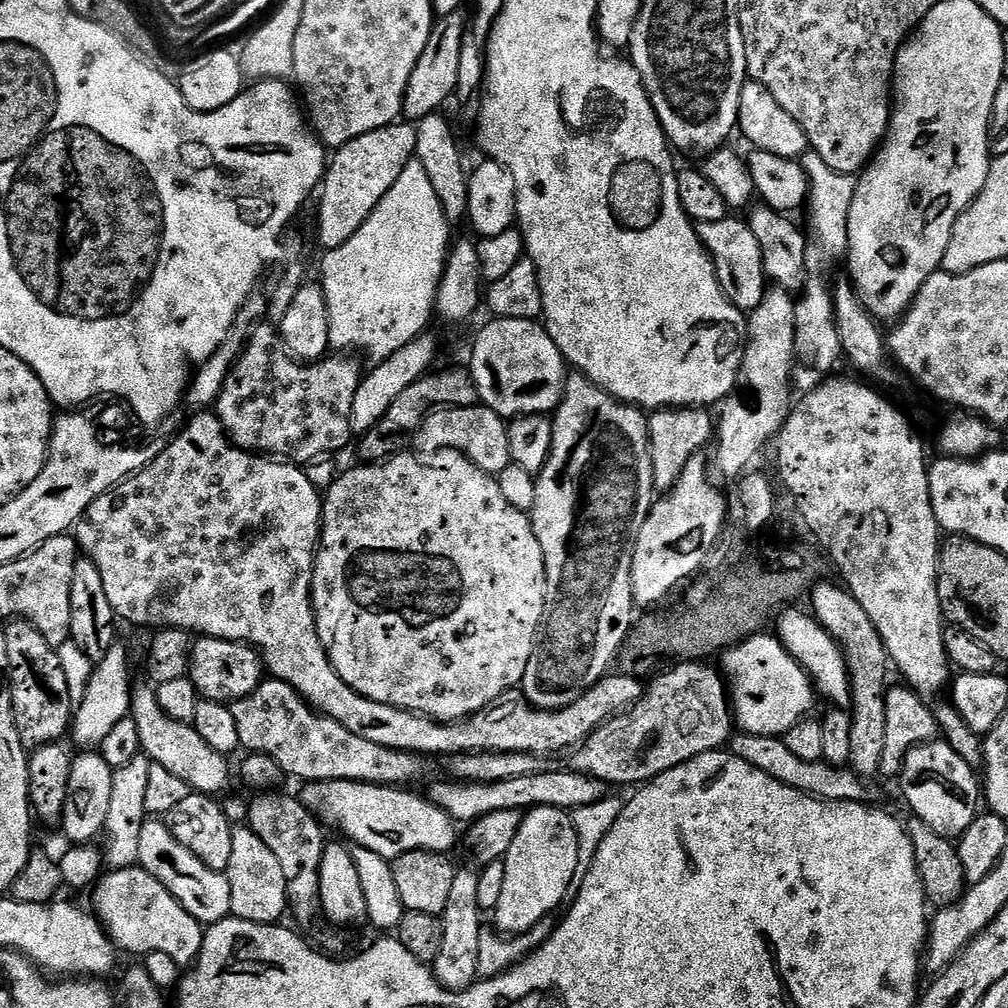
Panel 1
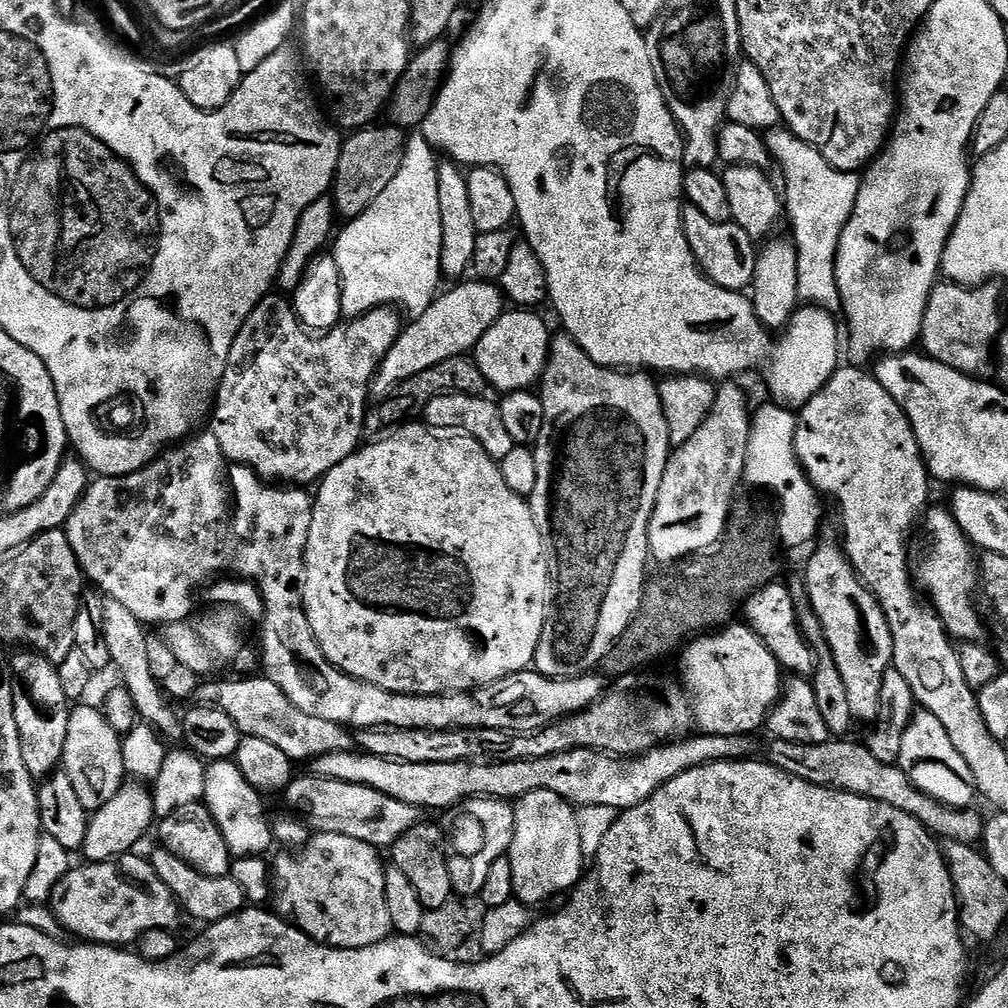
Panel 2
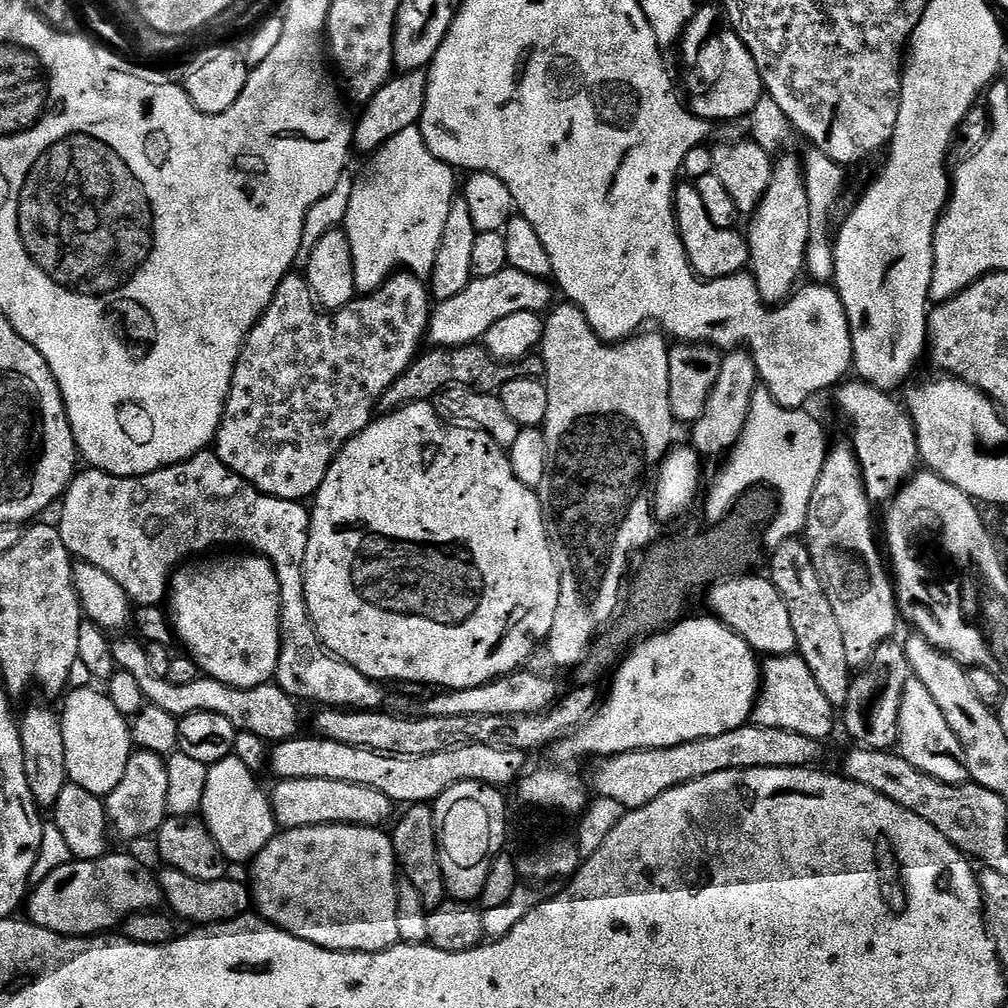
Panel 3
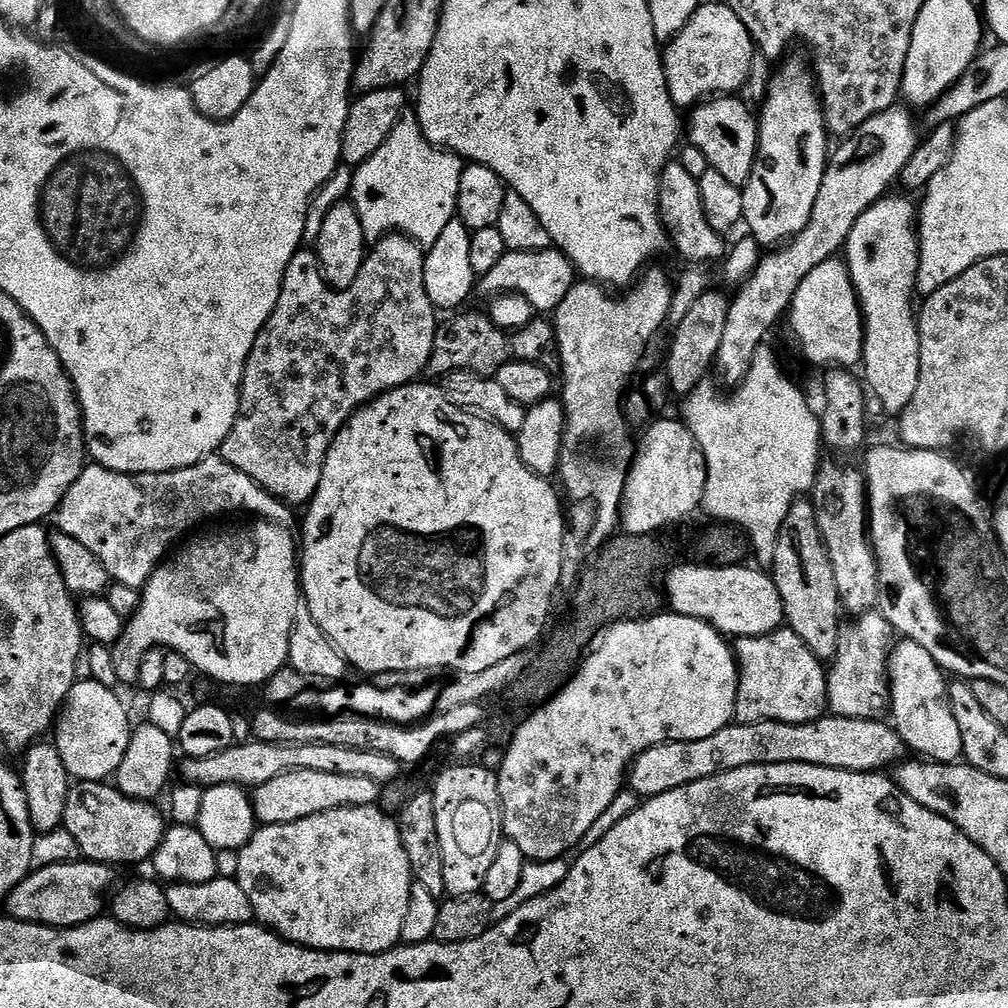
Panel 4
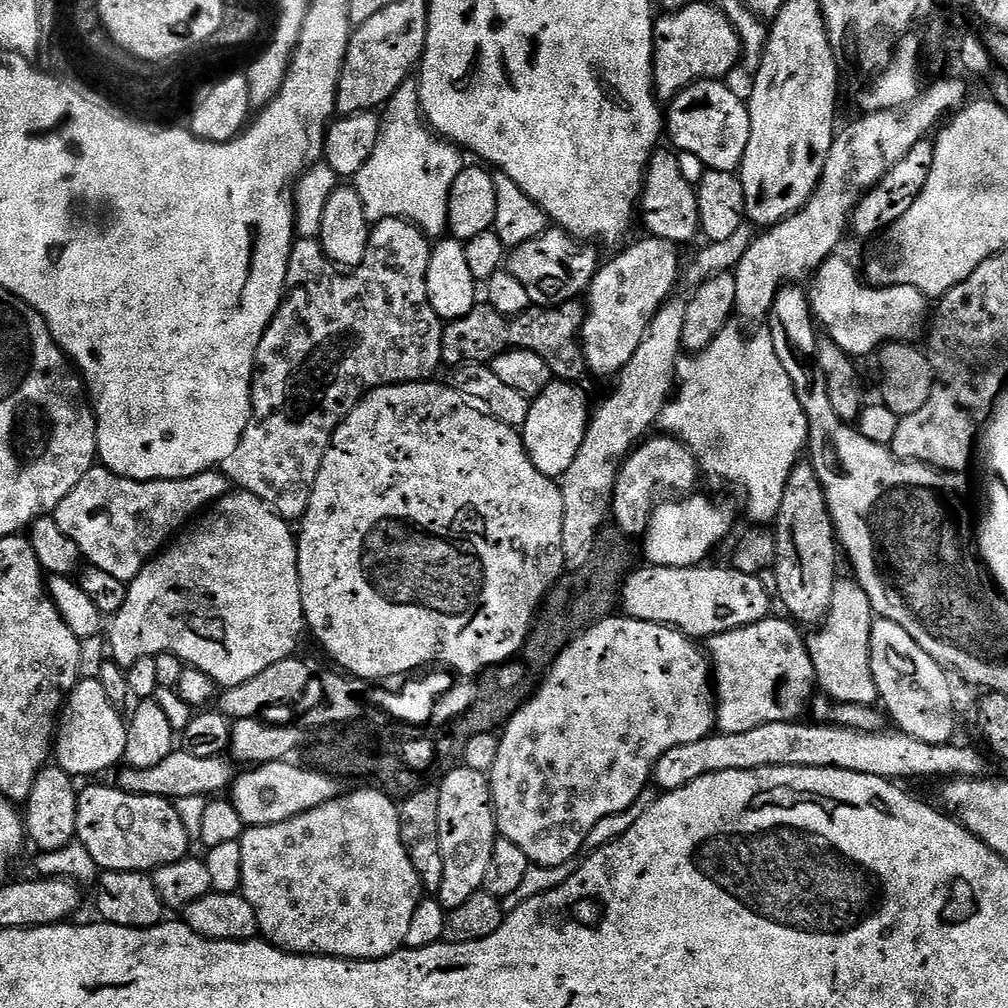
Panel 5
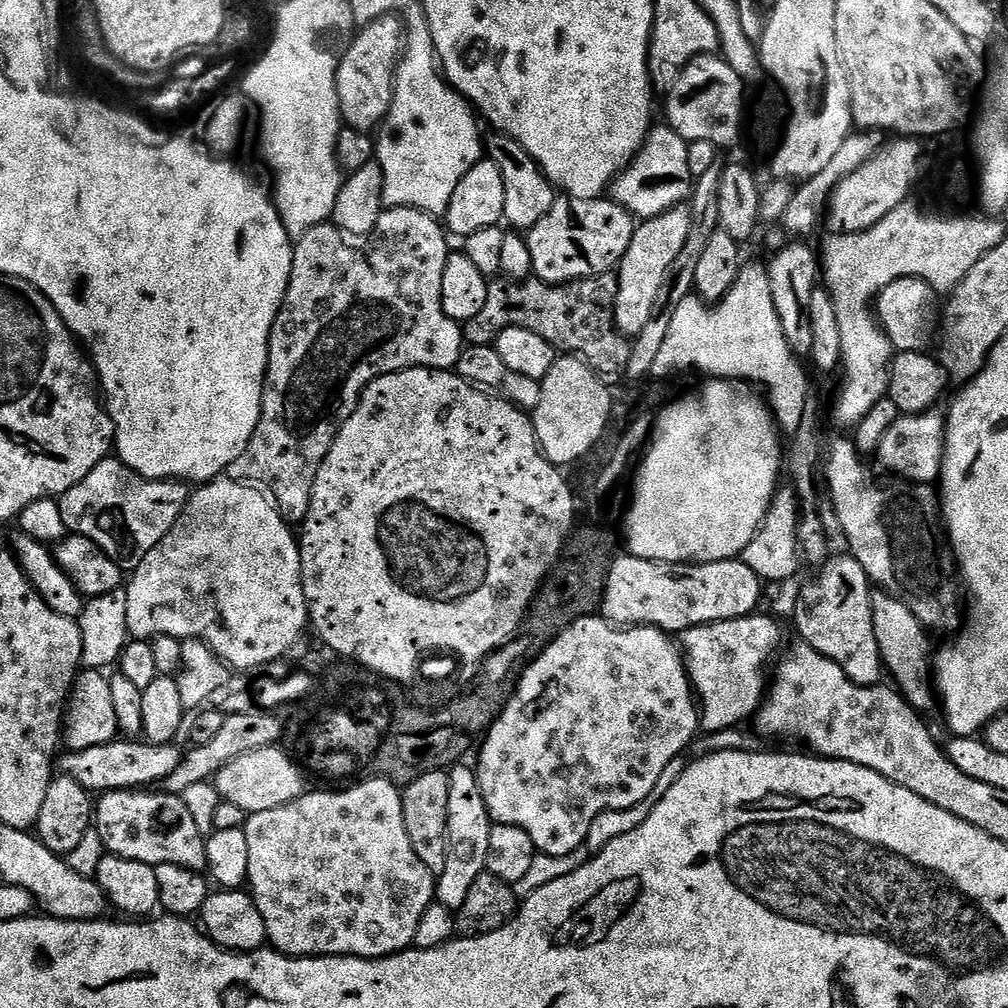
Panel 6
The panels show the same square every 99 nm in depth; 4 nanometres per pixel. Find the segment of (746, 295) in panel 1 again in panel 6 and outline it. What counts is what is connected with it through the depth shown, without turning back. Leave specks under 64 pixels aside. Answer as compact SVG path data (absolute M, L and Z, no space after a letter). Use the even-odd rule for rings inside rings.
M670 126L663 127L653 127L646 138L646 142L640 148L640 152L637 153L635 160L631 161L628 167L610 185L611 199L618 204L625 205L633 217L636 218L661 216L663 212L681 207L692 195L694 179L690 172L689 159L687 157L689 141L682 139Z

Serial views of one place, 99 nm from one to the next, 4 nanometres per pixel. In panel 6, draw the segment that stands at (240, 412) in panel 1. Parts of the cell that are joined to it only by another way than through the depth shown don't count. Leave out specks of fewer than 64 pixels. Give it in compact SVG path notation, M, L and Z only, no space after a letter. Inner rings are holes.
M388 208L381 212L378 222L374 226L371 236L367 237L365 248L355 252L335 224L319 224L295 241L292 249L292 269L290 270L290 282L284 295L282 306L274 318L274 326L270 330L270 342L268 343L268 369L264 371L264 393L262 394L262 410L258 418L258 426L242 454L227 470L227 475L233 480L242 480L253 486L259 486L267 492L280 515L288 521L289 525L303 525L310 510L310 498L314 490L314 478L318 478L318 470L334 442L334 438L342 430L342 426L354 414L354 410L360 405L360 396L380 376L401 372L407 368L443 368L455 369L458 358L463 354L466 341L461 325L451 320L442 310L442 274L446 270L446 262L450 255L448 249L449 237L446 228L437 217L423 212L417 208Z

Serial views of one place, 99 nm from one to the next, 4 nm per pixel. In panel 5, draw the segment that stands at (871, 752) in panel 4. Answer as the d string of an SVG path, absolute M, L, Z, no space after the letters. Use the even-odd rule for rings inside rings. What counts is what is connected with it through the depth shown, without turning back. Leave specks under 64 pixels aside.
M795 720L770 722L758 726L754 730L746 730L742 734L726 734L717 731L715 734L702 738L698 742L686 742L686 746L674 746L674 750L666 750L656 763L654 784L664 792L673 792L694 778L714 774L722 770L754 770L755 768L773 768L774 766L810 766L811 768L841 768L854 770L862 774L874 774L893 782L903 781L903 776L944 776L943 778L984 778L989 775L988 760L976 748L968 744L927 744L918 738L908 736L899 730L881 730L878 732L863 732L857 728L844 728L831 722L811 722L804 724Z

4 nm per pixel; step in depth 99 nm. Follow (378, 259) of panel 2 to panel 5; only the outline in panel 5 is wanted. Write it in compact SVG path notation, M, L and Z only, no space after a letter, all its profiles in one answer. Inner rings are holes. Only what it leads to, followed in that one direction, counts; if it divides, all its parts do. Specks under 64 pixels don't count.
M401 90L388 101L382 120L378 146L374 154L358 170L354 186L362 198L366 218L370 222L399 216L411 220L429 238L440 238L448 228L448 203L454 178L466 167L461 149L441 138L422 119L419 91Z

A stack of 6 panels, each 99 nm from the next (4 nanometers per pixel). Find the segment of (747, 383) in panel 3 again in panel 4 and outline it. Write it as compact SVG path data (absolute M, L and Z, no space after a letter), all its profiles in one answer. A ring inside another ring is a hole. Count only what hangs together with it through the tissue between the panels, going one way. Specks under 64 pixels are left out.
M903 107L887 108L882 114L876 114L847 138L841 139L837 148L835 145L822 178L822 190L818 190L818 202L814 202L814 210L810 214L810 222L779 250L761 255L751 276L739 285L737 292L740 293L731 297L726 330L722 333L722 346L715 363L726 383L731 386L743 383L760 346L768 340L768 331L779 320L781 323L785 319L798 286L802 286L810 270L833 259L839 253L836 251L847 245L854 222L858 222L870 206L889 195L891 188L888 187L899 181L922 139L921 133L916 133L912 125L912 116L907 112L909 109Z

